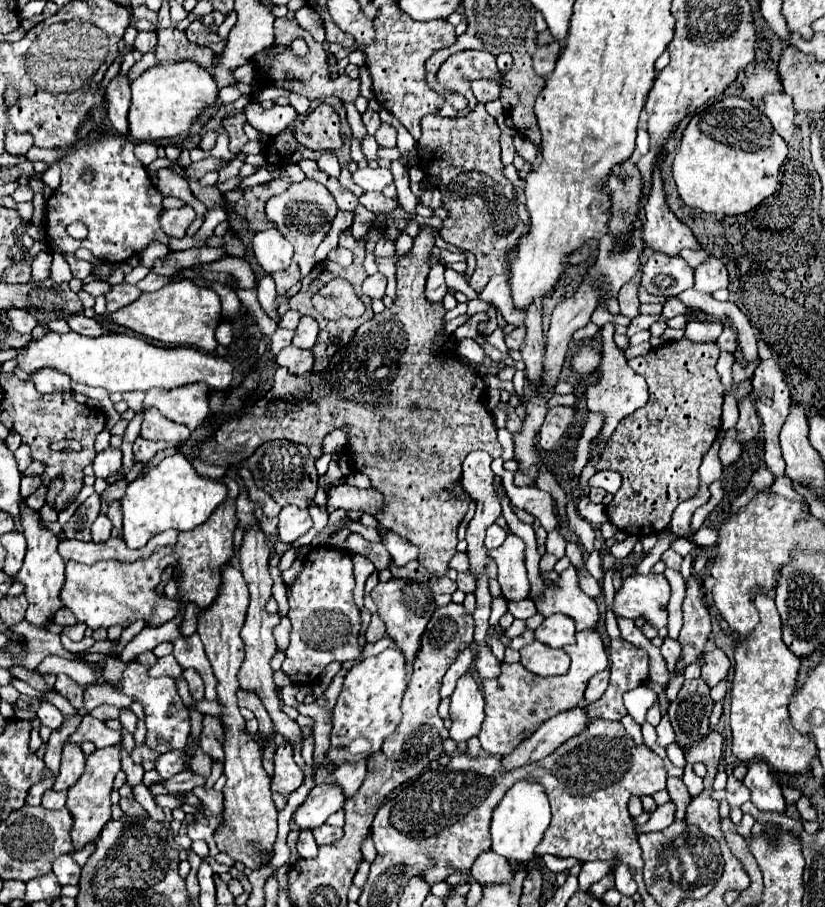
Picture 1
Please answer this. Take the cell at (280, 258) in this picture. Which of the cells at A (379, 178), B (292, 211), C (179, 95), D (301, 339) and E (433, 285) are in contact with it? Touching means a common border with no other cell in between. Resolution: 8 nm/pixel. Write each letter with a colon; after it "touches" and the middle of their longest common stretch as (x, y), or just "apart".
A: apart
B: touches (287, 240)
C: apart
D: apart
E: apart

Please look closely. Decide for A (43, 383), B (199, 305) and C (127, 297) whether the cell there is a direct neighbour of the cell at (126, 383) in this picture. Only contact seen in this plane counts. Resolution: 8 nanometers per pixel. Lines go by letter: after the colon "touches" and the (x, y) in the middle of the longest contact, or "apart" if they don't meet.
A: touches (54, 368)
B: touches (193, 348)
C: apart

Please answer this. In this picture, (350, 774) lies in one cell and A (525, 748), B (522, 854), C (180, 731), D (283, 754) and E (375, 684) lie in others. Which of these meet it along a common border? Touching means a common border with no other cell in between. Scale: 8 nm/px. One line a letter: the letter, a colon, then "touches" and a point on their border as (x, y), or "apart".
A: apart
B: apart
C: apart
D: apart
E: touches (348, 762)

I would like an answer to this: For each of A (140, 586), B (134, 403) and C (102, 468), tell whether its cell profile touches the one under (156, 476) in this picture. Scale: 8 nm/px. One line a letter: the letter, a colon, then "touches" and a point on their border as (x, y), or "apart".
A: touches (205, 521)
B: apart
C: apart

